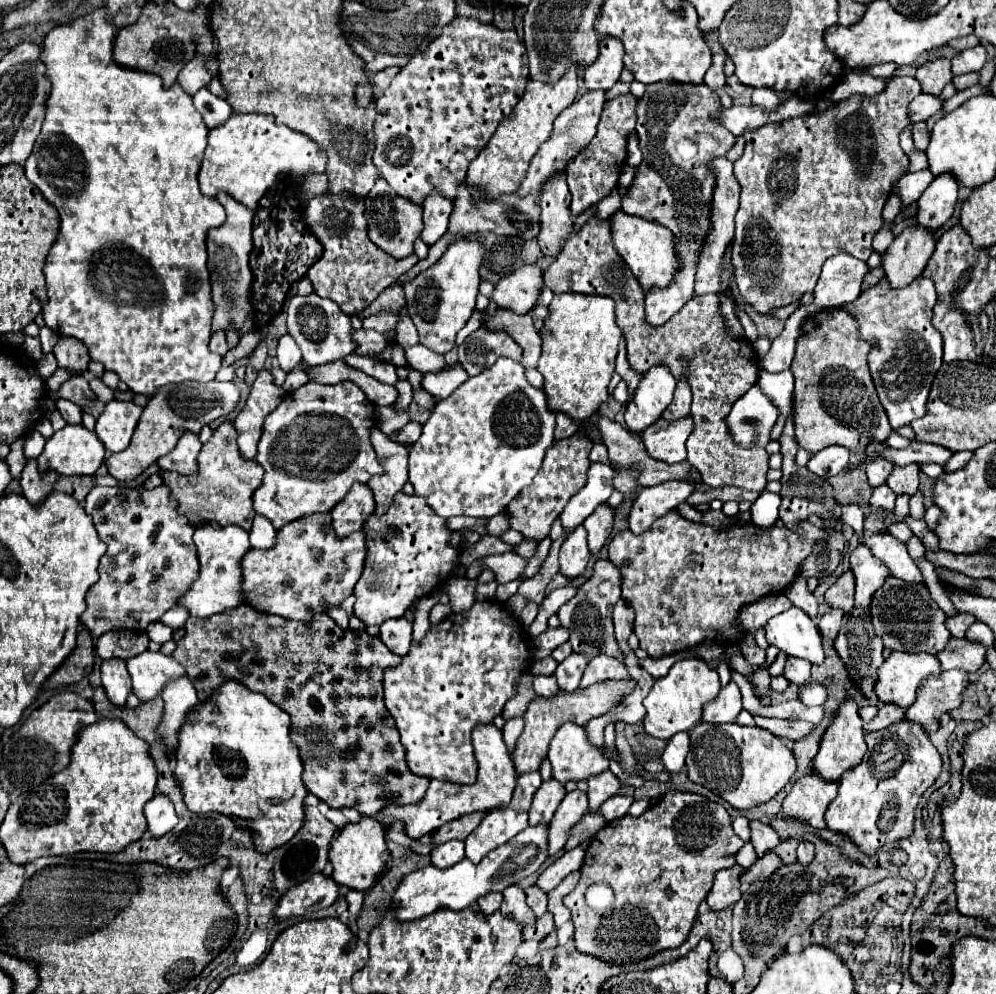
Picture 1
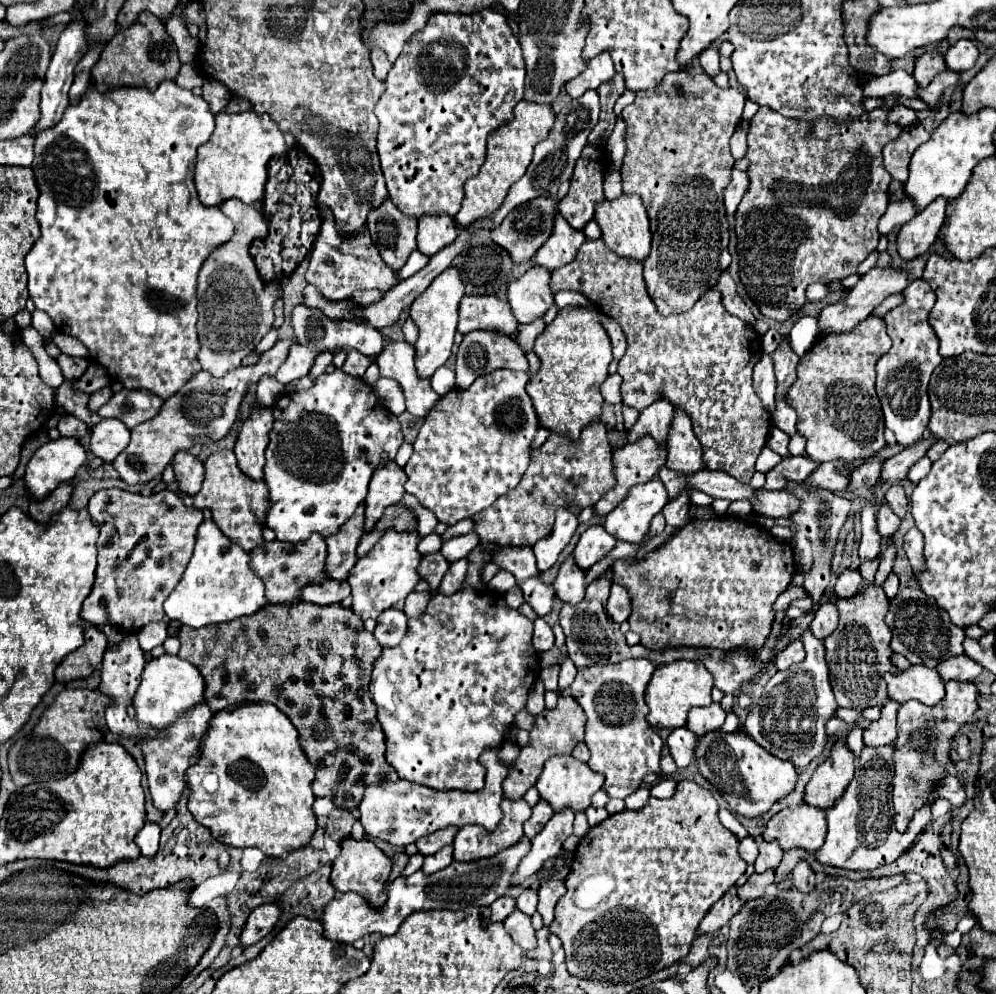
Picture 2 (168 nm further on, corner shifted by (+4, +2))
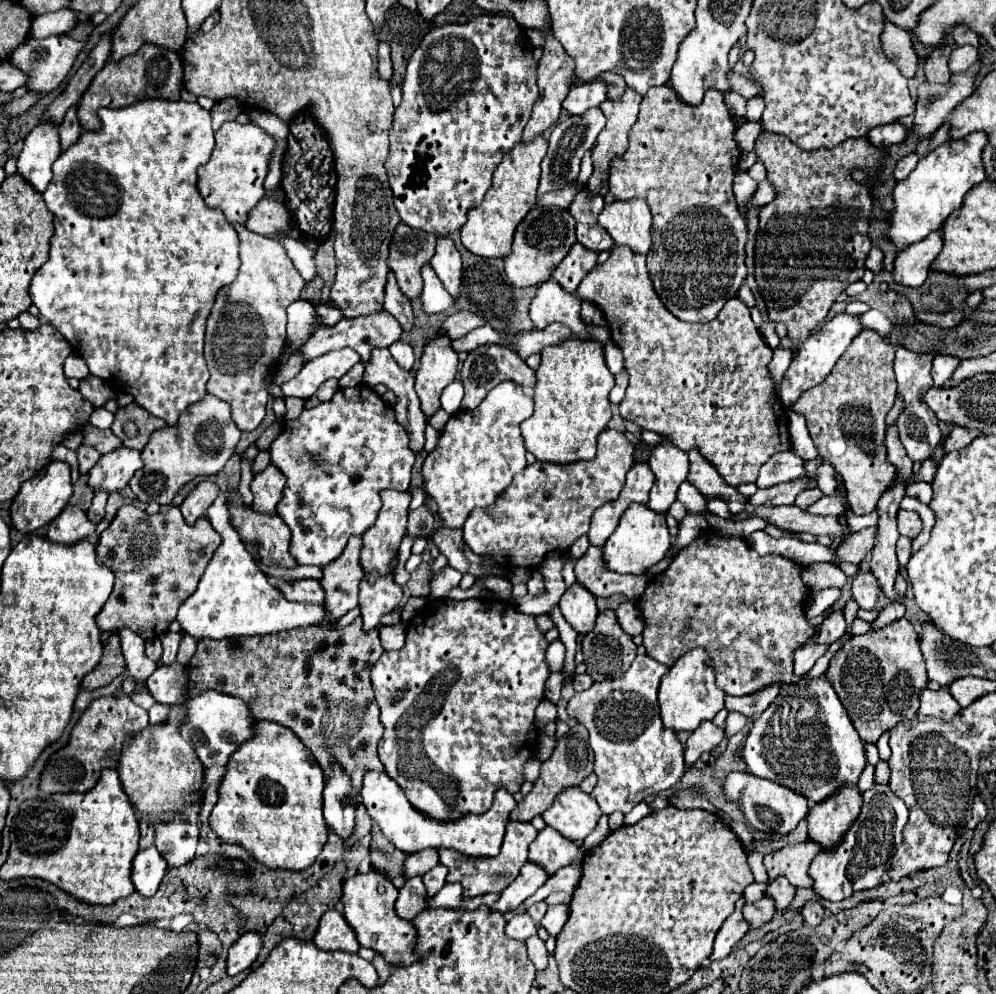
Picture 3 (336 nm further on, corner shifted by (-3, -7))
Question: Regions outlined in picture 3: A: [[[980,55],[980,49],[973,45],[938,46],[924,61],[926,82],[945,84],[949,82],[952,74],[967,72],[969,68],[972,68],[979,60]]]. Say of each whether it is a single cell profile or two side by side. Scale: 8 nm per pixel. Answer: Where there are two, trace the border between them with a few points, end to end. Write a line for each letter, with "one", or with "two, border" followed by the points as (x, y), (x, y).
A: two, border (954, 47), (950, 51), (948, 58), (948, 69), (952, 73)

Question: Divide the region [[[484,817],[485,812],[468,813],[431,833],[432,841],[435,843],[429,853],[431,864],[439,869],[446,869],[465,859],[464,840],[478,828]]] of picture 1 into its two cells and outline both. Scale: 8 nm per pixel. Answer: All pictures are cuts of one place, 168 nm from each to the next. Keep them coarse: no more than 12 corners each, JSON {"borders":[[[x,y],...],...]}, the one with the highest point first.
{"borders":[[[468,813],[431,833],[435,845],[467,839],[485,817]],[[461,839],[435,845],[431,864],[446,869],[465,859]]]}

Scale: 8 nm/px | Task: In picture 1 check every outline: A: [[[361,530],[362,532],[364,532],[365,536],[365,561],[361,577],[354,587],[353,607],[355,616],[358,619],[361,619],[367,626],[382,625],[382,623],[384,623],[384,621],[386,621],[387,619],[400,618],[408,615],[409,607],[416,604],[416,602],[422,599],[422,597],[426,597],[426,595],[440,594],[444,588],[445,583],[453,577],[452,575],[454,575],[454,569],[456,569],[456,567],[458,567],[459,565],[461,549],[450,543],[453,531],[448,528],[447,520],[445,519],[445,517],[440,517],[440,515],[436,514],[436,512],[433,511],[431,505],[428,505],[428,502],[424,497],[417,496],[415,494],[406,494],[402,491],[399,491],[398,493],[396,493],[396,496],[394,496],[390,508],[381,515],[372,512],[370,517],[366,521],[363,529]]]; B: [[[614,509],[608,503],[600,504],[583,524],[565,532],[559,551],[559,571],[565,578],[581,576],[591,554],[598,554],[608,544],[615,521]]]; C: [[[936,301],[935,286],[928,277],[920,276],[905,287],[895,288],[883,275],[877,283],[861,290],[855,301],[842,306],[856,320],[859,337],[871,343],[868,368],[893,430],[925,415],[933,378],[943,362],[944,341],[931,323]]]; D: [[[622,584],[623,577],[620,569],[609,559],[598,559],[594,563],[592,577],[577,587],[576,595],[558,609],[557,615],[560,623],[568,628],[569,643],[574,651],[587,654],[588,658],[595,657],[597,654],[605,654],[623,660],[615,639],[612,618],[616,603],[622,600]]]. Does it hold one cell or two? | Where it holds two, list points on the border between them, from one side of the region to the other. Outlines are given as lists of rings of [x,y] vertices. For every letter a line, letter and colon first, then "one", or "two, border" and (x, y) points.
A: one
B: two, border (583, 524), (586, 539), (590, 554)
C: one
D: one

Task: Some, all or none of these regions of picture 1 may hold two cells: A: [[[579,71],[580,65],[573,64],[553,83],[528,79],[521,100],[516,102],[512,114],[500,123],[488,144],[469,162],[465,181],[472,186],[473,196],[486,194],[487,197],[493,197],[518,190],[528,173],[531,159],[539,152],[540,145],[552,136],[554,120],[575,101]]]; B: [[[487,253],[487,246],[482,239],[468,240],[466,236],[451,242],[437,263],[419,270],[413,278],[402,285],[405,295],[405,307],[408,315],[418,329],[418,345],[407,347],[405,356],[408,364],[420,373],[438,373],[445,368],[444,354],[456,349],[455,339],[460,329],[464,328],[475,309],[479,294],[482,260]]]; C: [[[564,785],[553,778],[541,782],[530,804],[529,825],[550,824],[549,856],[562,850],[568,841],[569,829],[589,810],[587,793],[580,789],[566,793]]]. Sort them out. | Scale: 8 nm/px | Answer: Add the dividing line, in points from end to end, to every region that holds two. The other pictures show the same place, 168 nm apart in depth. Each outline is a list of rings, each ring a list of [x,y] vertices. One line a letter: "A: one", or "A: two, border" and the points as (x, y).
A: one
B: two, border (419, 343), (436, 353), (443, 354)
C: two, border (566, 793), (553, 812), (549, 822)

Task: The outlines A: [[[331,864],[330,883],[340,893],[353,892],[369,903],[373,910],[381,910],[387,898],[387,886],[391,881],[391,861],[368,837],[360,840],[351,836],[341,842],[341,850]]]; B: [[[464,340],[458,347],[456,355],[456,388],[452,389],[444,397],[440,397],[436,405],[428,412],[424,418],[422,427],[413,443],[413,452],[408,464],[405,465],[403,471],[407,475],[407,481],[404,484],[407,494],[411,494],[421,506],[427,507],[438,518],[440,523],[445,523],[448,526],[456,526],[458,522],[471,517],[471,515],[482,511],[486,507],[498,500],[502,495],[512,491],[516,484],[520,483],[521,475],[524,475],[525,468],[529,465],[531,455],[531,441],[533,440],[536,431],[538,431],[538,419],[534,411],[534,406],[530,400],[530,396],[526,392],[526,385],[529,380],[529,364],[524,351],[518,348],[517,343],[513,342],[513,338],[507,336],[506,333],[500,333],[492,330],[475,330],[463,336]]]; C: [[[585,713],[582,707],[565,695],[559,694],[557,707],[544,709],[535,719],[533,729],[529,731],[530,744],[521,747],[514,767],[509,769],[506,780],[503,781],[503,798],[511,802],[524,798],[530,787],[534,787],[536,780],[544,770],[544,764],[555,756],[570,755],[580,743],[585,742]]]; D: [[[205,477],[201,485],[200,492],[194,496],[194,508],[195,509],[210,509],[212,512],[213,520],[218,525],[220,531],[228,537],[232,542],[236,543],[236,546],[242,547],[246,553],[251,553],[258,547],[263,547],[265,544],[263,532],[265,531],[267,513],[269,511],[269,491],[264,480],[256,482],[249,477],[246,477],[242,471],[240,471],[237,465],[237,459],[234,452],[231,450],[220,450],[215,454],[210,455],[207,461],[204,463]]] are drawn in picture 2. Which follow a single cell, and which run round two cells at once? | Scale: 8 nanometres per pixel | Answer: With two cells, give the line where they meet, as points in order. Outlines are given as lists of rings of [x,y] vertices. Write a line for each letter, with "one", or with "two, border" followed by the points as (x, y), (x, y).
A: one
B: two, border (527, 373), (512, 368), (498, 368), (478, 376), (464, 389), (456, 388)
C: one
D: one

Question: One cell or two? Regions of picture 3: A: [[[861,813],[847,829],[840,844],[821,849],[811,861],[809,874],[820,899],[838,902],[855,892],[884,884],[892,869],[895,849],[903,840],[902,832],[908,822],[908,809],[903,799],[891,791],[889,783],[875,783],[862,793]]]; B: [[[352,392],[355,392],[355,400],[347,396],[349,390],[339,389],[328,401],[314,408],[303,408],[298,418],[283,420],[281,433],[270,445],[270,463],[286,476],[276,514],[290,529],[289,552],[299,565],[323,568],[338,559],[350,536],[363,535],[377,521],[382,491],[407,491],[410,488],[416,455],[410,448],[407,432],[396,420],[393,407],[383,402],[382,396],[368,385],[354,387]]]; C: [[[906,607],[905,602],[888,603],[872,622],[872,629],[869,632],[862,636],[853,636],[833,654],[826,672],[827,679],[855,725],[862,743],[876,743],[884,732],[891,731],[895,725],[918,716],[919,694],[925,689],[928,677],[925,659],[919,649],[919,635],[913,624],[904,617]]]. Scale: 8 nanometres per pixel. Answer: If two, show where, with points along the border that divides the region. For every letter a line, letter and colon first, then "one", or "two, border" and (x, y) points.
A: one
B: one
C: two, border (903, 617), (892, 620), (880, 628), (872, 629)

